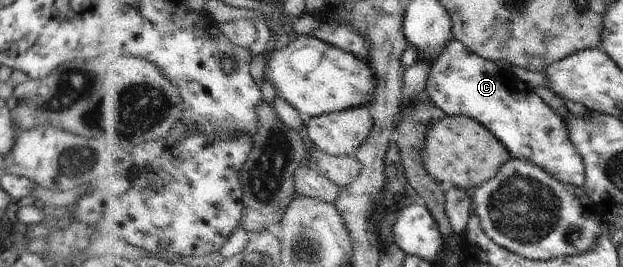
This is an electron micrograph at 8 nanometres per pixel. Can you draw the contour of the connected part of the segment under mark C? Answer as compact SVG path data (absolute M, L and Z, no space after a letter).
M455 38L449 49L437 59L437 63L434 63L428 81L427 94L449 116L469 116L480 119L509 148L515 159L532 161L535 165L547 169L549 175L561 180L561 183L583 188L587 178L584 159L581 159L576 144L569 137L564 118L553 111L549 103L541 99L533 90L533 87L519 79L511 69L504 70L499 67L499 62L477 55L477 52L467 47L463 41Z

